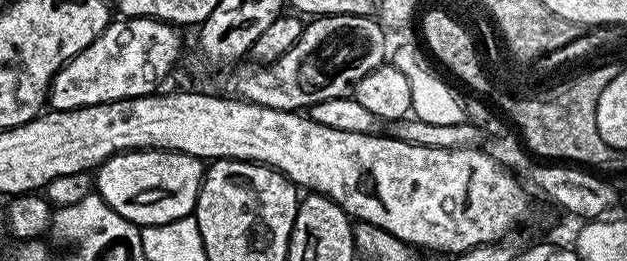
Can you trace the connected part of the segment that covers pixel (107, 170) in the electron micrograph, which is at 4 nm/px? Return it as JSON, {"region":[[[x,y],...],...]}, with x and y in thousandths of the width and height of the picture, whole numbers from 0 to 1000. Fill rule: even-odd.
{"region":[[[199,575],[156,640],[148,713],[175,805],[226,874],[309,824],[325,663],[325,609],[281,575]]]}

